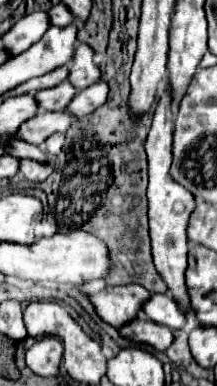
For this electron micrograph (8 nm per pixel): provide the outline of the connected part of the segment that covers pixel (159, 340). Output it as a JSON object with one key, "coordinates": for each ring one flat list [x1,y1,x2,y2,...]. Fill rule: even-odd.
{"coordinates":[[141,318,131,320,131,324,123,324,123,328,119,328,119,334,135,344,147,344,155,350,165,350,173,342,173,334,167,326]]}

